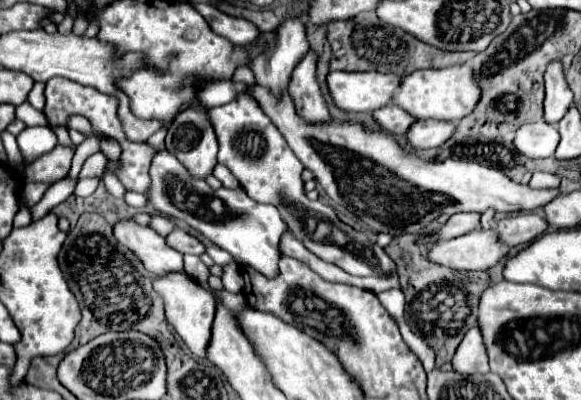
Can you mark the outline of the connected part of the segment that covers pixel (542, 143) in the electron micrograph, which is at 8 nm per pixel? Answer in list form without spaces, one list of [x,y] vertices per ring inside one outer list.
[[[544,120],[520,126],[514,138],[514,148],[528,158],[548,158],[554,154],[558,146],[560,134],[556,124],[548,124]]]

